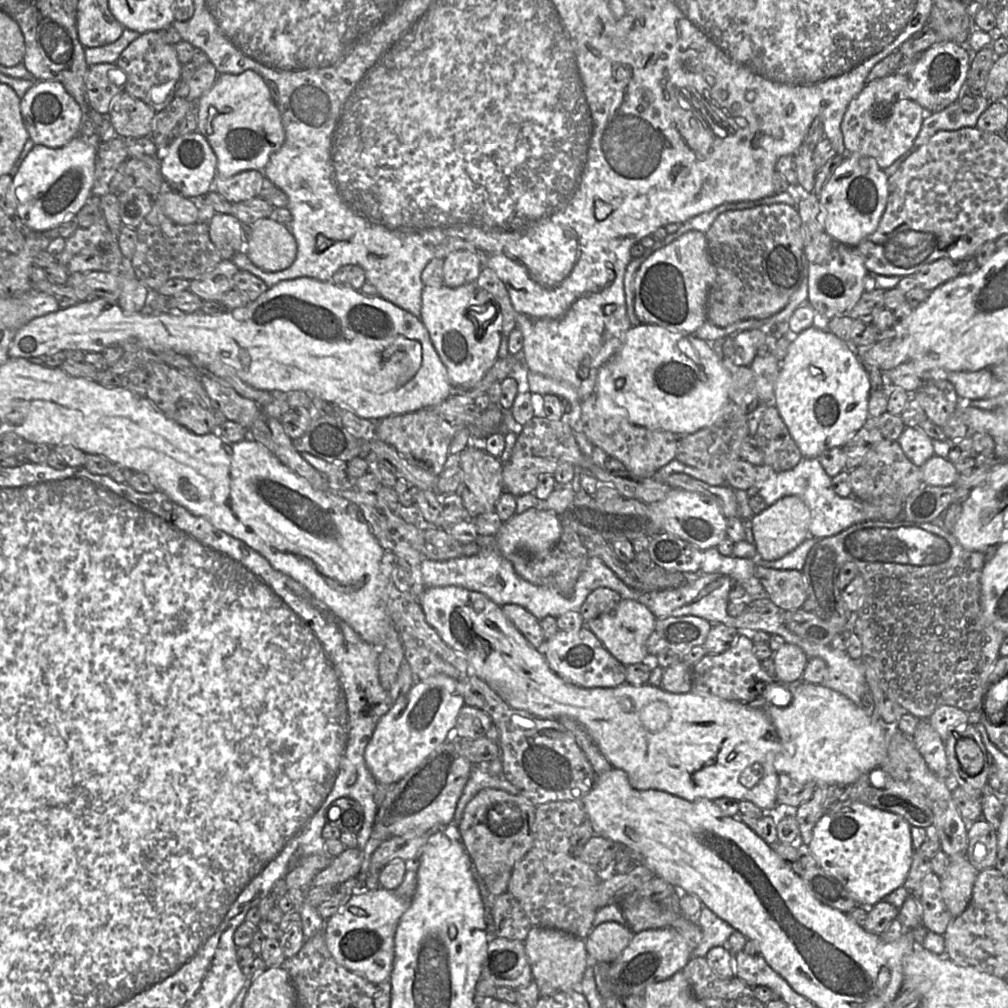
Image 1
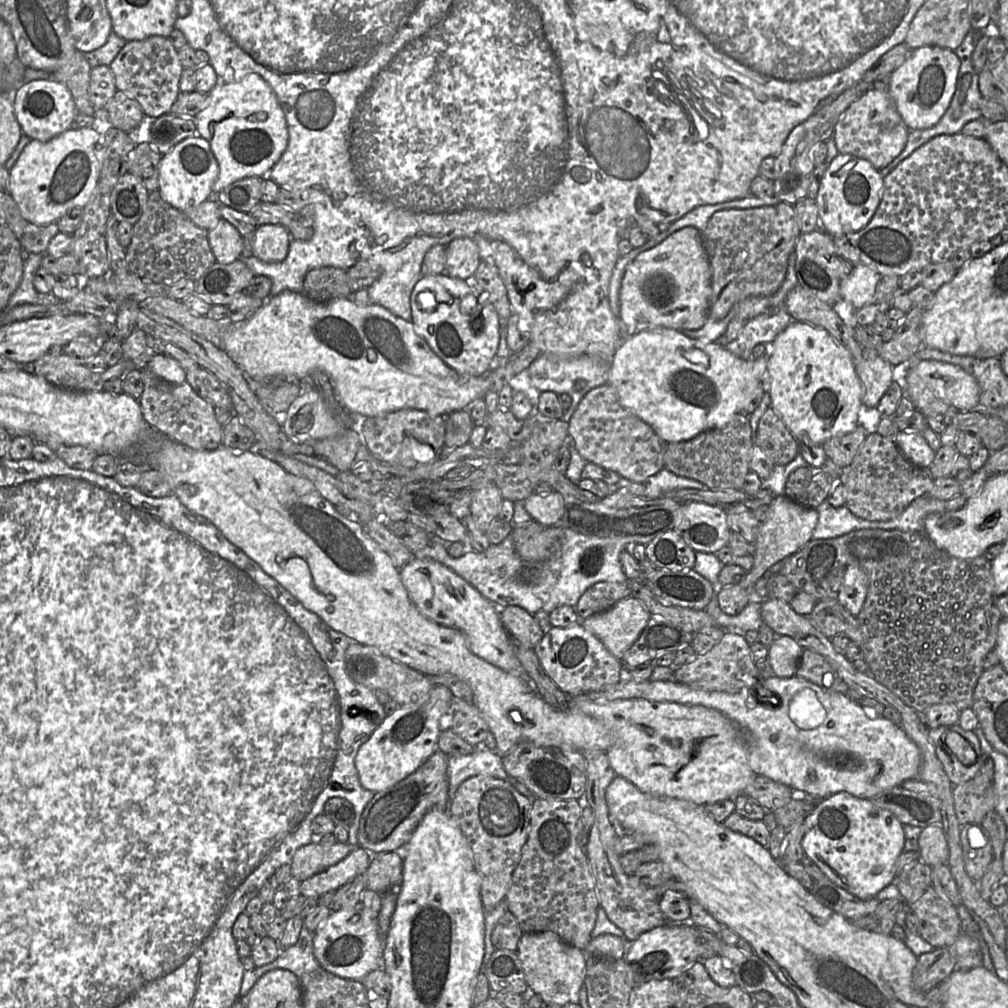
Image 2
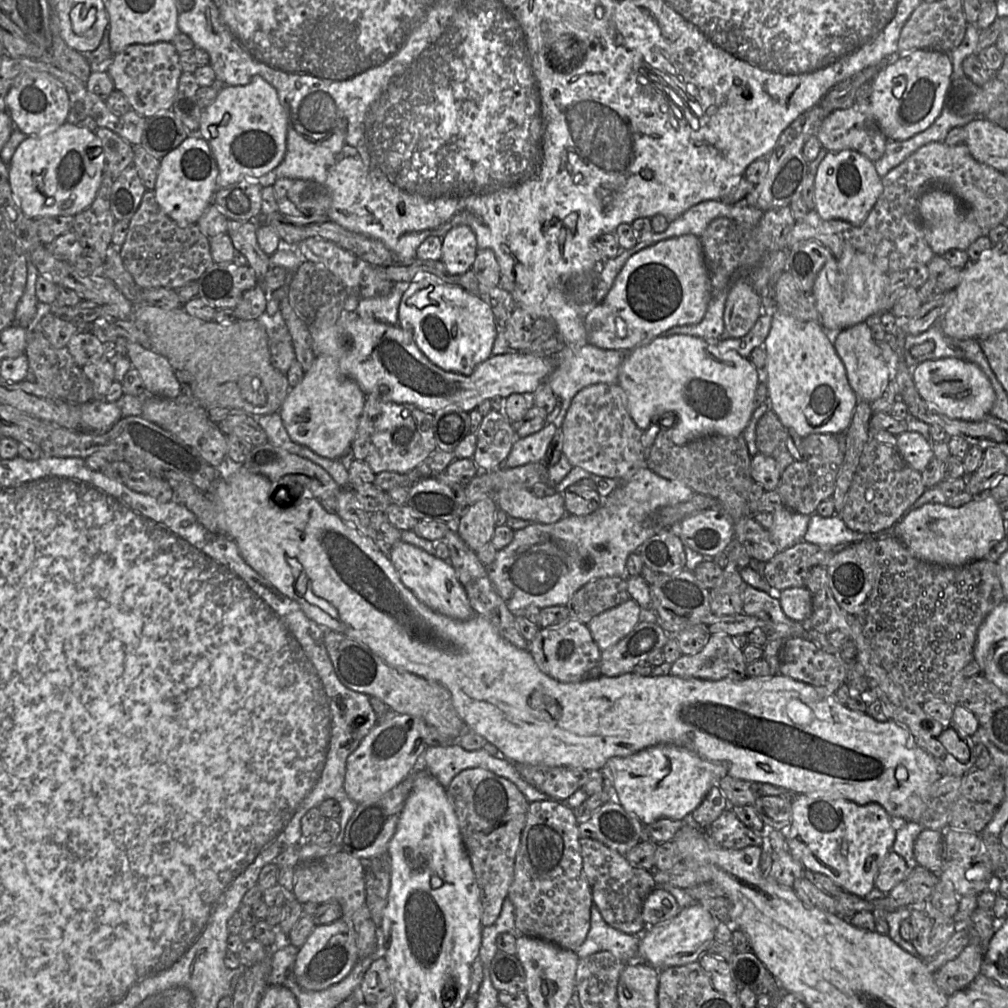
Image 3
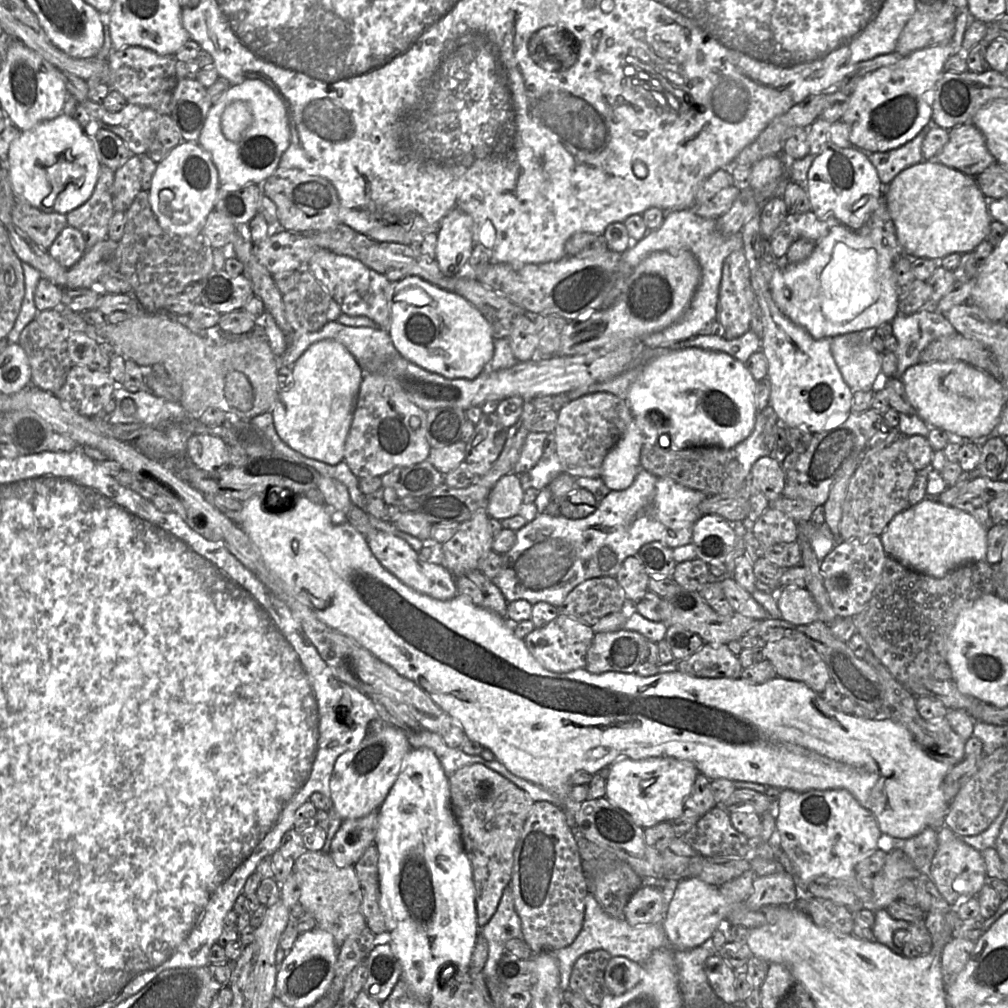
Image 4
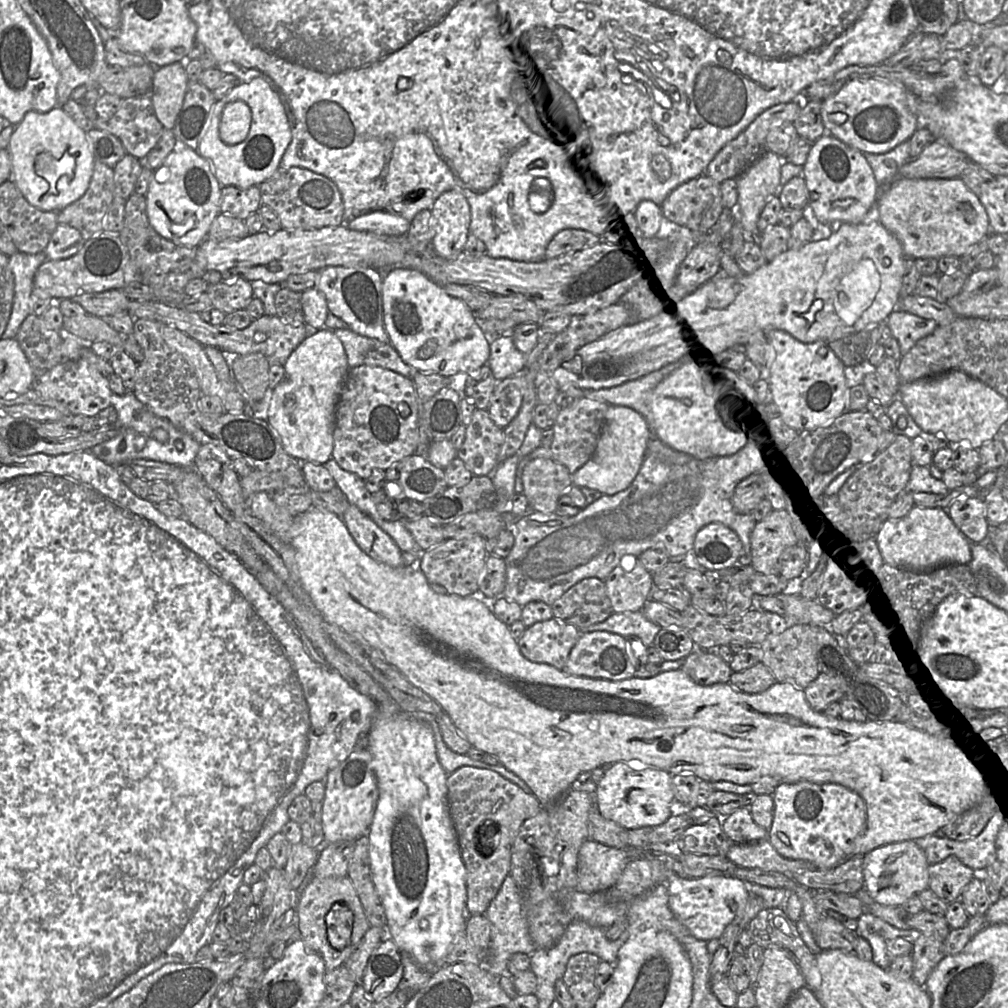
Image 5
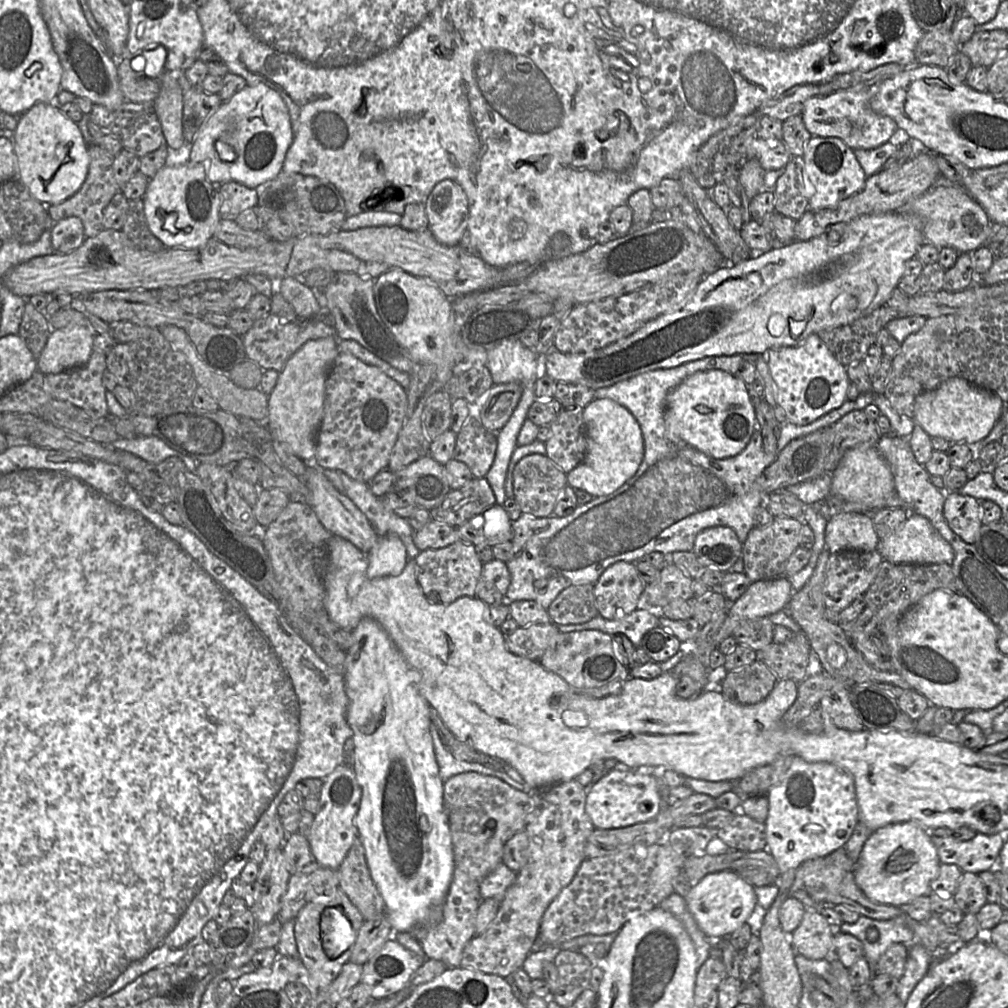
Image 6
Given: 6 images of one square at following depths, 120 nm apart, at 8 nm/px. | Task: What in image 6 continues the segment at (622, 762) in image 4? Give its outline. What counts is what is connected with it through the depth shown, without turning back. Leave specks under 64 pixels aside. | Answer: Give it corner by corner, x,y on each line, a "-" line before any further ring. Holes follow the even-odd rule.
609,770
587,792
585,810
597,829
614,829
647,822
663,807
653,774
640,774
634,770

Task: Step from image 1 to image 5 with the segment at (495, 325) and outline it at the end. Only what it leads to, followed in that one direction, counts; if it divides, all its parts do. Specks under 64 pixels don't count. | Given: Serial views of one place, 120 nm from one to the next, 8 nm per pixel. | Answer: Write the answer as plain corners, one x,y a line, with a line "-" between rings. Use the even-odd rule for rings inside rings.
408,268
385,270
382,281
382,307
384,325
392,346
405,363
424,373
452,376
459,372
472,373
488,363
490,344
478,325
475,313
460,299
449,295
422,272

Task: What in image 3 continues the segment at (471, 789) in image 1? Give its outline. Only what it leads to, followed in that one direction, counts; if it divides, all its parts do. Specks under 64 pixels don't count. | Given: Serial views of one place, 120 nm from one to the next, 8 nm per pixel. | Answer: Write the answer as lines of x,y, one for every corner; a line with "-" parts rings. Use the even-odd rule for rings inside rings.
457,741
452,742
448,746
429,746
426,747
422,756
421,766
429,772
443,787
447,788
453,778
462,770
469,768
484,768
498,776
510,780
523,793
530,802
542,801
549,799
549,796
525,781
517,771
514,763
508,759
501,757
493,757
489,755
483,748
476,751
464,750

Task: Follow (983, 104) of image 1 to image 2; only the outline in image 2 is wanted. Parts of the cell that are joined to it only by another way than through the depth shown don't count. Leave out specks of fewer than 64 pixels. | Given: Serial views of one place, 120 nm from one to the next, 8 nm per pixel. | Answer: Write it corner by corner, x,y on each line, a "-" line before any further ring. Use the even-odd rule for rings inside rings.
971,29
966,35
966,37
964,38
962,44
956,50
954,50
955,54
958,56
960,60
960,68
959,68
959,72
957,76
956,89
955,89
955,92
953,94
952,100
950,102
950,105
947,111
945,112
945,114
942,116
942,118
936,125
930,128
926,128
926,129
910,130
906,145
904,149
902,150
902,152
885,168
879,170
883,177
887,176
900,162
902,162
907,157
909,157
917,148
921,147
922,145
927,143
932,138
939,136
939,135
943,135
943,134
954,135
954,134
960,133
965,124
982,117
981,110
980,110
980,103
981,103
983,96
981,95
980,90
979,90
978,73
975,71
973,64
972,64
972,55
976,47
975,45
975,33
976,32
988,32
988,31
976,31
974,29

